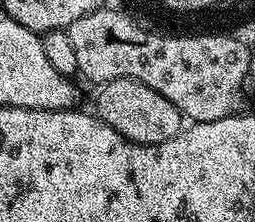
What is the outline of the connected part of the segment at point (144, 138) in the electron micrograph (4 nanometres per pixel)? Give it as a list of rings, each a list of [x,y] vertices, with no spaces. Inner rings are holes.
[[[136,79],[108,81],[97,92],[96,116],[104,123],[108,123],[108,127],[120,131],[120,135],[124,135],[124,139],[132,143],[141,145],[164,143],[181,133],[184,128],[184,118],[176,103],[168,103],[168,99],[160,95],[160,91],[152,91],[152,87]]]

